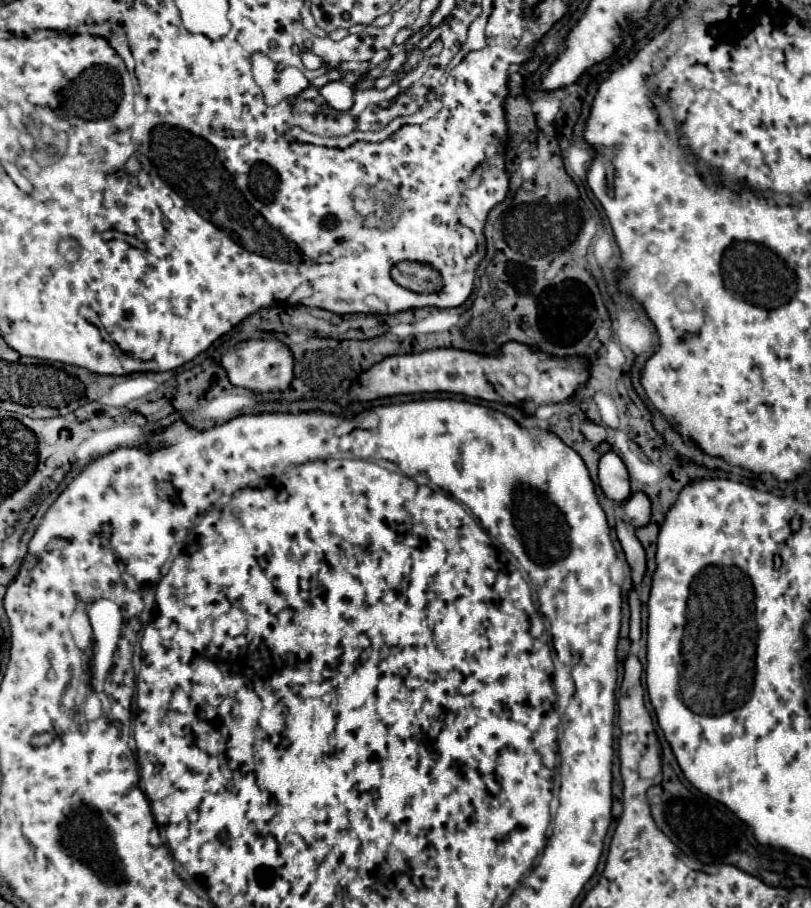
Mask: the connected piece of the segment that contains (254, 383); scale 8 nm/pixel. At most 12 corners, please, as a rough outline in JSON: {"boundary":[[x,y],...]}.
{"boundary":[[245,339],[221,353],[229,381],[283,391],[293,379],[291,349]]}

